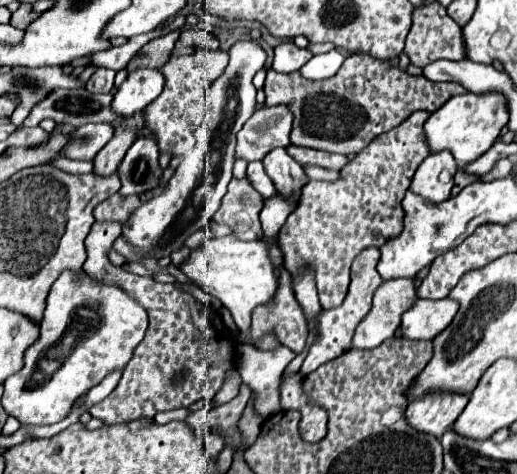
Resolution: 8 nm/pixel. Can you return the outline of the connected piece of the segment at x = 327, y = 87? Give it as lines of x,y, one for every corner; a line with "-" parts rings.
350,55
338,73
326,81
308,81
298,71
278,73
268,71
266,105
288,105
296,117
292,127
292,145
322,149
330,153
356,155
374,137
400,125
418,109
436,111
450,97
468,93
460,83
434,83
424,75
414,77
386,61
376,61
368,55

